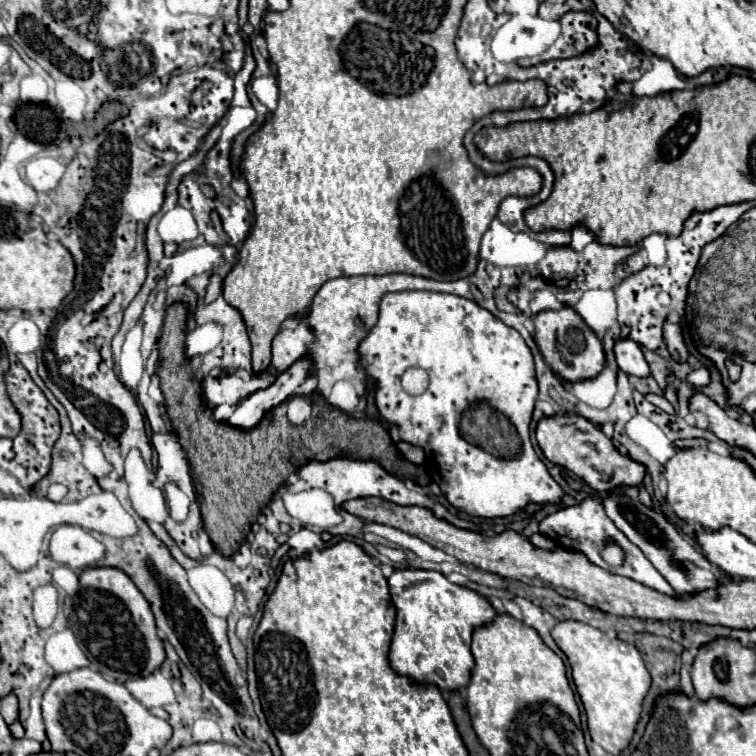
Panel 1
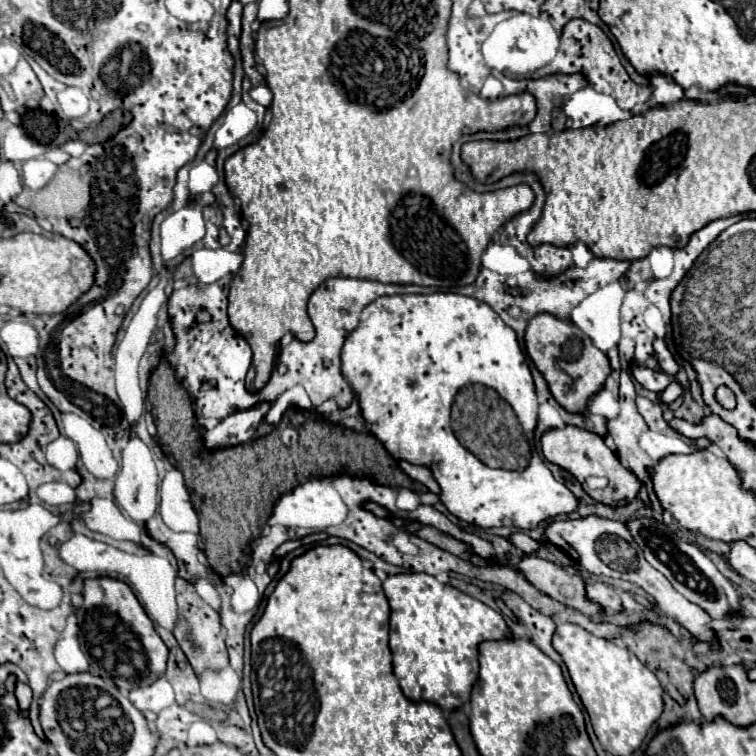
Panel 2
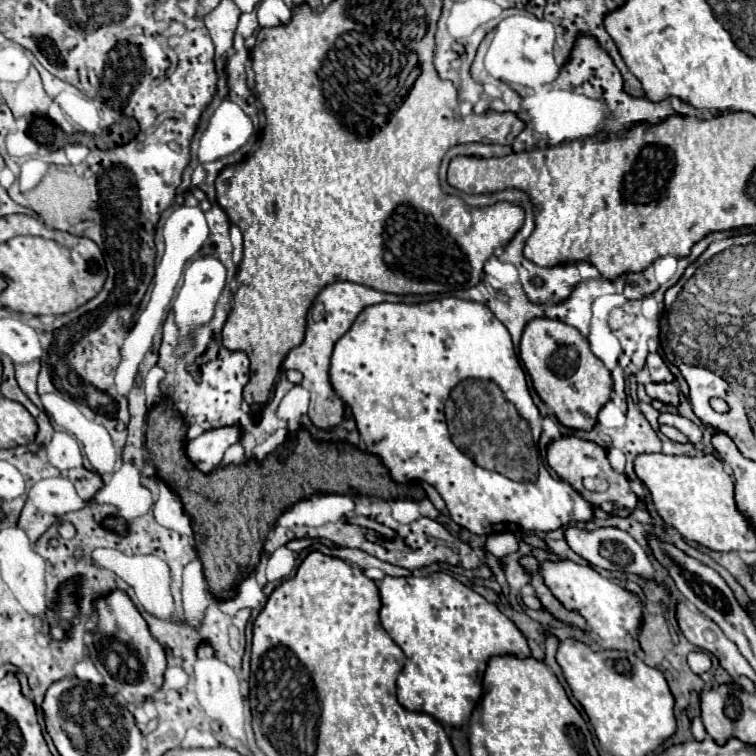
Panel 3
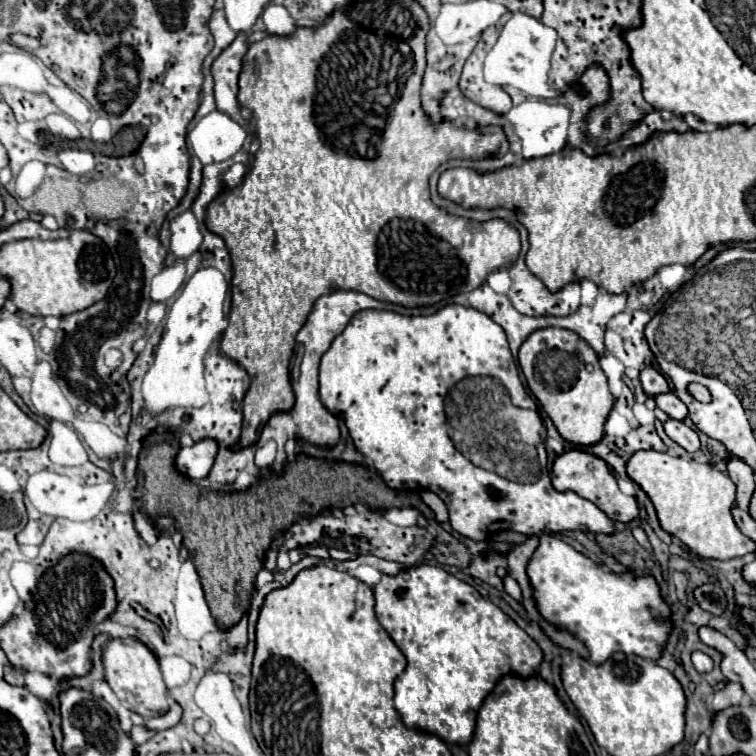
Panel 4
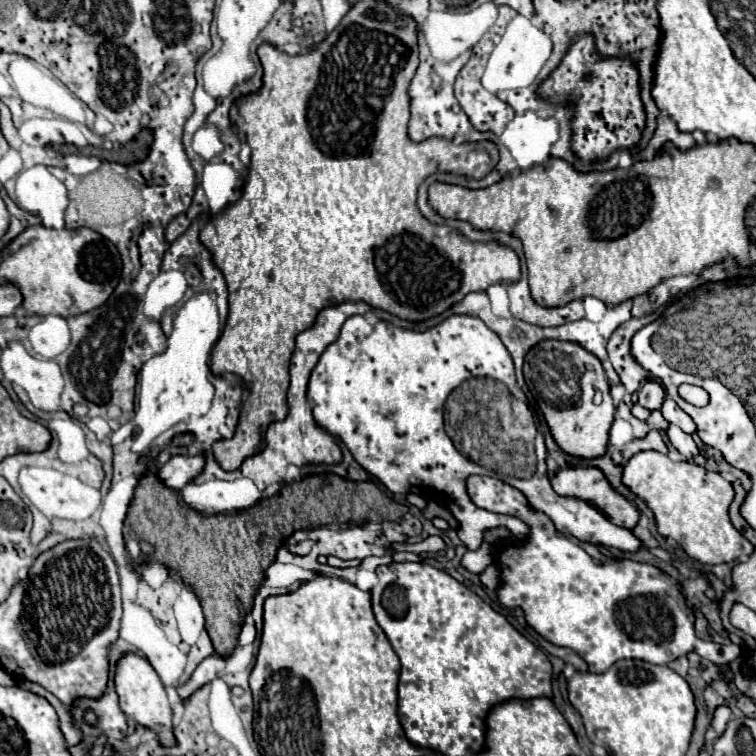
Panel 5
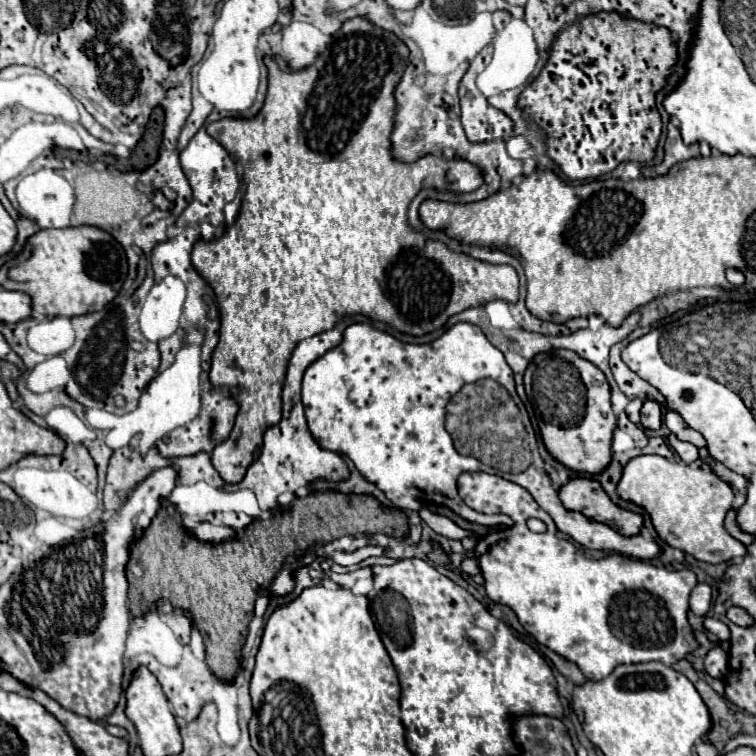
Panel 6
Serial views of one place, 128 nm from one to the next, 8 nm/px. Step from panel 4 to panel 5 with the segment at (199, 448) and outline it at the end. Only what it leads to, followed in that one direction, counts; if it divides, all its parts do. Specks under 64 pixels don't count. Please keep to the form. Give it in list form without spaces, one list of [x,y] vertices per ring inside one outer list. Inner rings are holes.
[[[204,452],[190,454],[190,456],[176,454],[160,468],[158,478],[166,486],[174,490],[182,490],[186,484],[196,480],[196,476],[200,476],[202,470],[204,470]]]

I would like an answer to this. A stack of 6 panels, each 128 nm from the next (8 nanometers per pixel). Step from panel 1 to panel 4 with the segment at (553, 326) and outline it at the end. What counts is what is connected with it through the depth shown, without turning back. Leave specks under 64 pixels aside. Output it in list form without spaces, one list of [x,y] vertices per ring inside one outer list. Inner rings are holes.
[[[540,328],[520,346],[518,362],[528,388],[552,418],[562,438],[582,446],[590,446],[602,438],[614,396],[608,388],[608,378],[598,364],[598,354],[586,344],[586,340],[566,328]]]

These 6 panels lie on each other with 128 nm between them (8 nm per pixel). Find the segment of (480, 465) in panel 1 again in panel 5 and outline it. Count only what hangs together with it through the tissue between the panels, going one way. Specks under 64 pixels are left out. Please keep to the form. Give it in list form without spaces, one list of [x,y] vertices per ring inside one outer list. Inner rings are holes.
[[[356,314],[344,322],[338,340],[324,350],[308,382],[308,400],[318,426],[322,426],[332,436],[342,438],[354,460],[366,472],[374,474],[392,494],[414,492],[446,506],[458,520],[458,538],[468,546],[468,550],[476,550],[484,540],[484,532],[496,526],[506,526],[518,540],[524,540],[530,532],[528,524],[516,516],[478,510],[478,506],[468,496],[466,478],[472,474],[496,474],[464,458],[444,432],[444,402],[448,394],[464,380],[474,376],[496,378],[504,382],[516,398],[526,400],[522,390],[516,386],[514,362],[510,352],[504,348],[500,336],[496,336],[496,332],[492,332],[480,318],[454,314],[426,332],[416,332],[396,328],[386,320],[370,324],[364,316]],[[544,462],[538,464],[538,470],[536,470],[536,474],[530,480],[518,480],[518,478],[508,478],[508,476],[506,478],[498,476],[498,478],[506,480],[510,486],[518,488],[526,496],[528,506],[532,510],[536,510],[536,512],[544,512],[554,522],[556,530],[562,532],[562,534],[572,534],[578,540],[586,540],[586,542],[602,544],[602,546],[612,546],[612,548],[624,550],[624,552],[634,552],[634,550],[640,548],[640,540],[630,530],[612,524],[602,512],[598,512],[596,508],[592,508],[592,504],[588,504],[584,500],[576,500],[574,496],[556,496],[556,492],[550,486]]]

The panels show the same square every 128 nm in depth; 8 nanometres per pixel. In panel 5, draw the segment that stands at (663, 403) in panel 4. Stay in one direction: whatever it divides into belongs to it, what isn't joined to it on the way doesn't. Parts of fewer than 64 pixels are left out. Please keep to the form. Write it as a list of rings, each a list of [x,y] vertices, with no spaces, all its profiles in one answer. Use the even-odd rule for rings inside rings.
[[[666,398],[666,400],[664,400],[660,412],[662,412],[662,416],[664,416],[670,424],[680,426],[684,432],[688,432],[688,434],[694,434],[694,432],[696,432],[696,424],[692,422],[692,418],[690,418],[682,408],[678,408],[678,404],[676,404],[672,398]]]

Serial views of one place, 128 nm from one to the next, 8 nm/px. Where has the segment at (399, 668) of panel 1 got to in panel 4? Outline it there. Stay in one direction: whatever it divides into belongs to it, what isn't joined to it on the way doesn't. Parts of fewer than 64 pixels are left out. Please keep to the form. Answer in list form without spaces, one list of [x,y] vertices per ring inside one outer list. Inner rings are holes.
[[[420,564],[406,568],[396,576],[384,574],[374,586],[374,598],[378,622],[408,660],[406,670],[396,678],[394,684],[396,710],[406,726],[436,734],[448,744],[470,742],[478,708],[500,676],[510,672],[532,676],[536,674],[536,666],[542,662],[542,650],[538,644],[510,616],[506,616],[492,602],[484,600],[476,588],[448,574],[440,566]]]

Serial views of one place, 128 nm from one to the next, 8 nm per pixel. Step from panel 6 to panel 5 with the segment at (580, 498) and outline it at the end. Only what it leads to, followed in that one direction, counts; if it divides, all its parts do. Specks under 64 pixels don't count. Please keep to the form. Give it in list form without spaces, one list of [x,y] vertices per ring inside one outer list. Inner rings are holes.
[[[564,466],[564,468],[560,468],[560,470],[550,478],[550,484],[552,484],[554,492],[560,494],[560,496],[576,496],[576,498],[582,498],[582,500],[590,502],[592,506],[596,506],[598,510],[602,510],[616,526],[622,526],[622,528],[632,530],[632,528],[636,526],[636,522],[638,522],[638,516],[640,516],[640,514],[638,514],[636,506],[634,506],[628,498],[624,498],[622,494],[618,494],[618,492],[610,486],[610,482],[606,480],[606,476],[604,476],[604,472],[602,472],[600,468]]]

